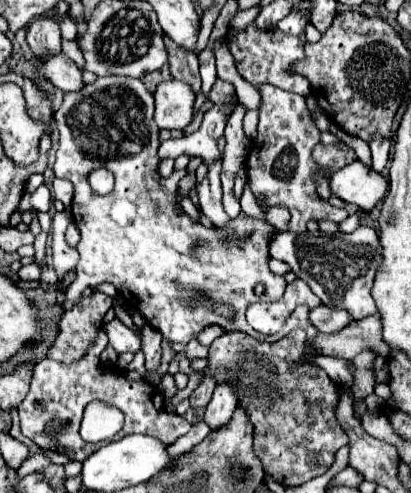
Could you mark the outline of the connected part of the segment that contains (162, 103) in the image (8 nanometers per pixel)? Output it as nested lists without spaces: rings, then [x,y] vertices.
[[[178,80],[160,82],[154,92],[156,110],[154,110],[154,122],[160,130],[182,130],[190,124],[192,112],[194,112],[194,92],[190,86]]]

